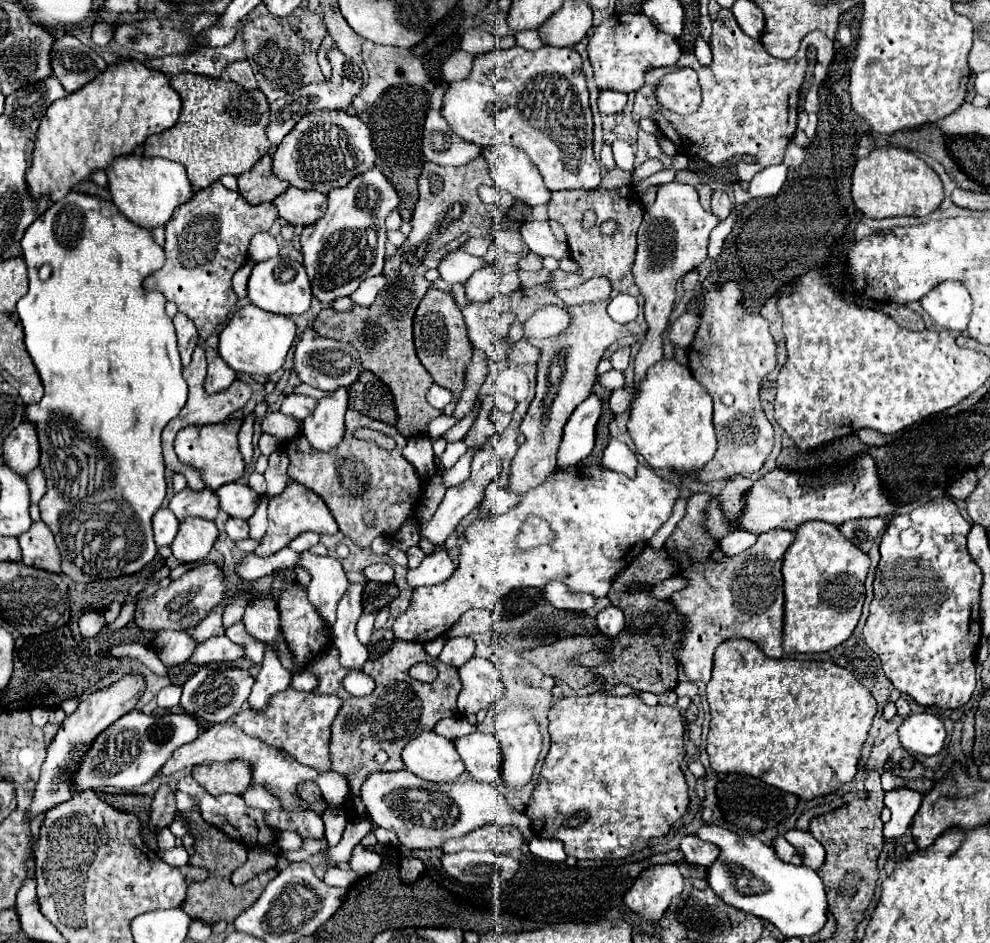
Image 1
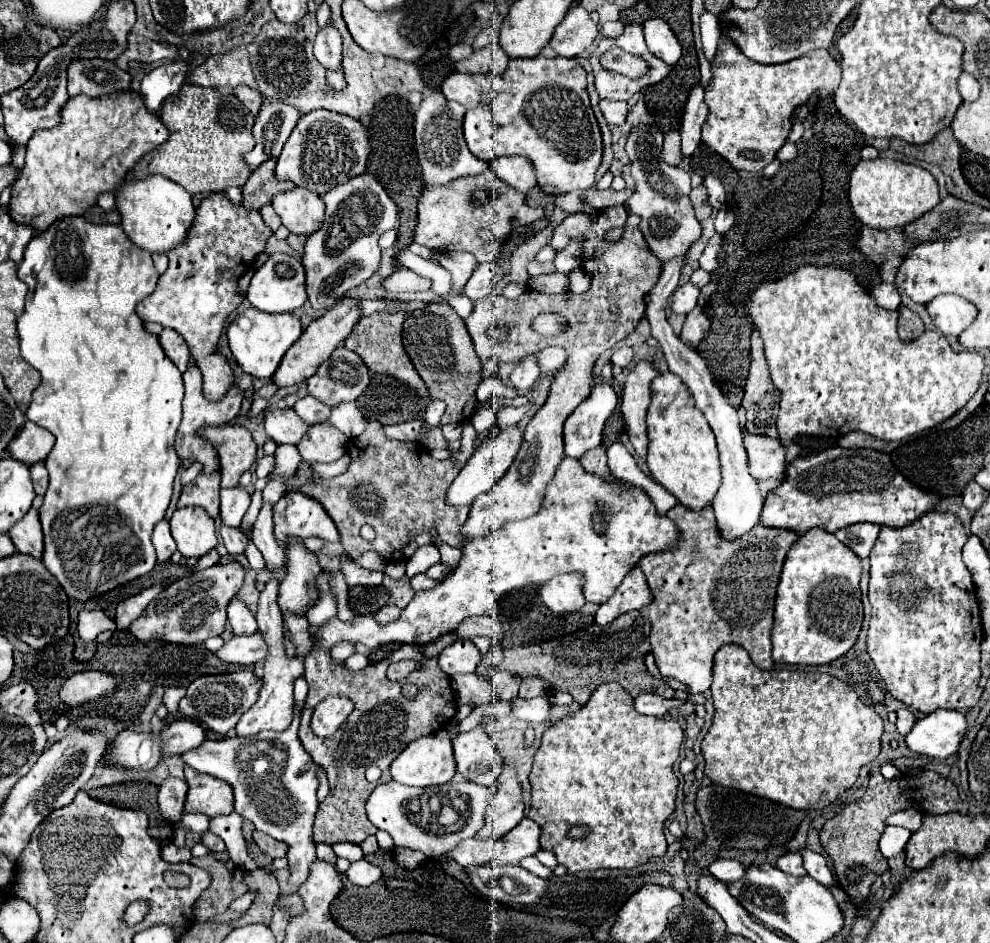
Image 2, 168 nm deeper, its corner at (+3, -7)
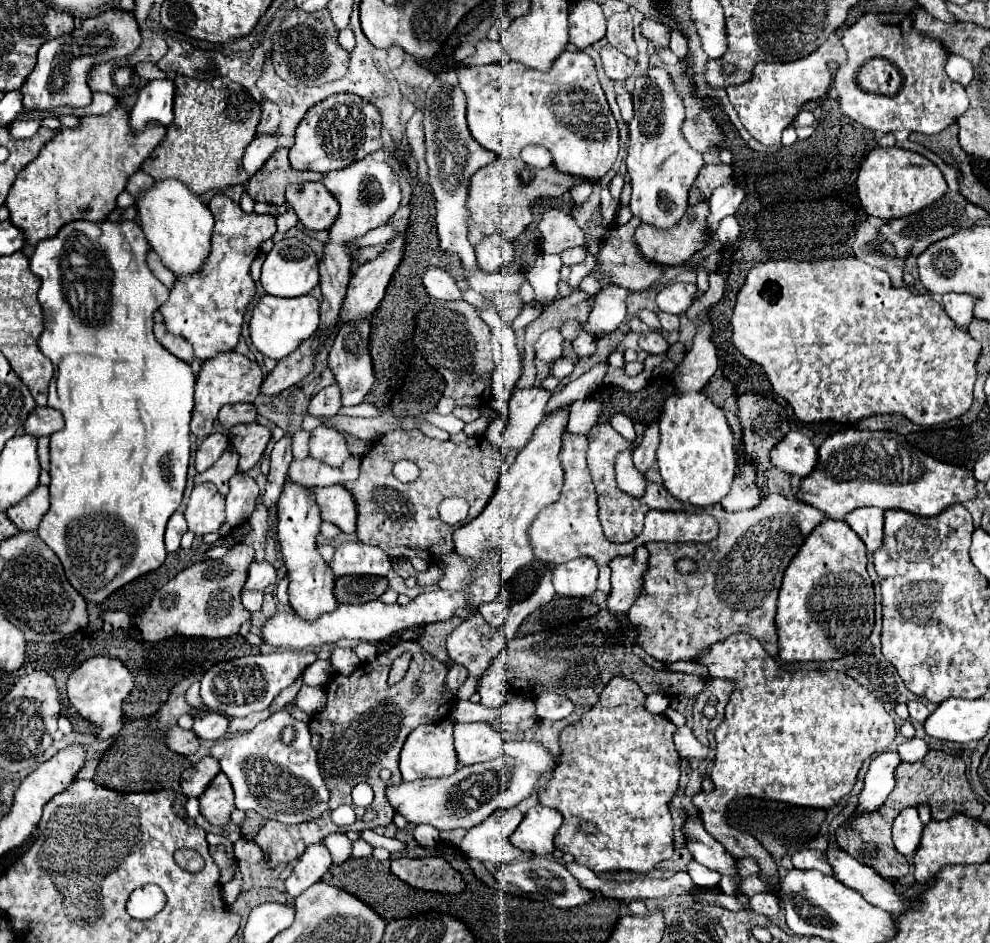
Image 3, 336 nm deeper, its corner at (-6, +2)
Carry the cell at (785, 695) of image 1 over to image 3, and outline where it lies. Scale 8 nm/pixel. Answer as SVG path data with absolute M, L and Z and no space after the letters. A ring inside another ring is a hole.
M731 634L729 638L713 644L711 650L703 654L703 664L713 678L731 680L735 688L725 706L725 720L715 730L717 748L715 762L709 774L715 790L709 794L695 794L693 804L697 810L701 810L705 830L717 842L721 842L729 854L733 854L735 858L753 856L755 860L759 860L757 864L761 868L761 874L773 876L777 872L777 866L767 850L753 836L743 836L743 832L727 828L727 804L735 796L761 796L767 800L779 800L795 806L831 808L851 792L863 762L869 756L887 750L887 746L895 740L895 722L891 714L883 708L883 704L851 676L837 670L787 672L749 634Z

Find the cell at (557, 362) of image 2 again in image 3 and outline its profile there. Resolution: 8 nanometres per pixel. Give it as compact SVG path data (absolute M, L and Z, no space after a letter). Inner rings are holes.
M581 332L579 336L577 336L577 340L573 342L573 350L575 350L575 354L579 356L579 358L587 358L587 356L591 356L591 354L595 354L595 336L591 336L591 334L587 334L587 332Z

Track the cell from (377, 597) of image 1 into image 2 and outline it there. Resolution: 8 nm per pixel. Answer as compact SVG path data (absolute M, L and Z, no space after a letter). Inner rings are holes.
M350 587L348 591L348 601L350 609L360 615L376 613L380 607L388 603L388 589L386 587Z

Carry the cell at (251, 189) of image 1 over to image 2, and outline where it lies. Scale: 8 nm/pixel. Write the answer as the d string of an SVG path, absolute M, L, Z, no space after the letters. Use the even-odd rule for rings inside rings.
M268 159L264 165L260 165L256 171L252 171L252 175L248 177L246 185L242 187L242 205L246 209L254 209L258 211L260 207L268 205L272 201L272 197L280 191L288 191L294 189L292 181L278 181L274 177L274 159Z

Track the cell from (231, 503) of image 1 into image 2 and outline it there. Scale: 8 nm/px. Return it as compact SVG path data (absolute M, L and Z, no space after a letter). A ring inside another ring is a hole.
M242 487L220 491L220 519L226 527L238 527L250 507L250 495Z

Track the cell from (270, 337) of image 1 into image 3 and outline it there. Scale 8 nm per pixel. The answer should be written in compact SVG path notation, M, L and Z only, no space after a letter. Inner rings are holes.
M261 296L255 304L249 320L249 334L253 346L271 360L281 360L289 356L301 340L307 340L319 328L319 302L313 296L297 296L297 298L277 298L277 296Z

